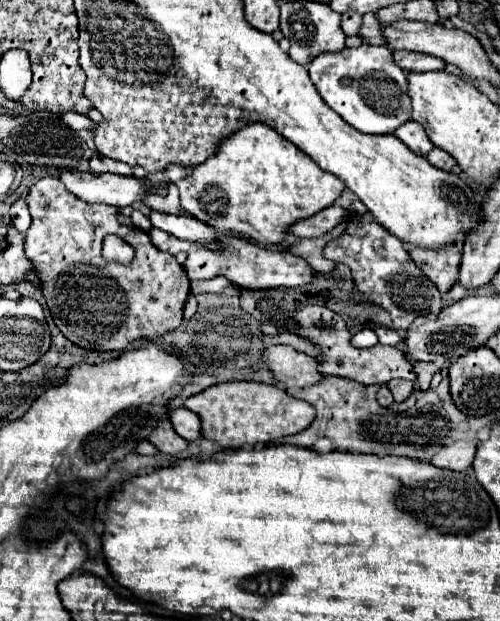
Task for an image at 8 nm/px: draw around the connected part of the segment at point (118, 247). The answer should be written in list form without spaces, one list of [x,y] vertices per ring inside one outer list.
[[[109,234],[105,238],[105,242],[103,242],[103,258],[107,262],[127,264],[133,258],[133,250],[131,250],[131,246],[123,238],[117,238],[115,234]]]

